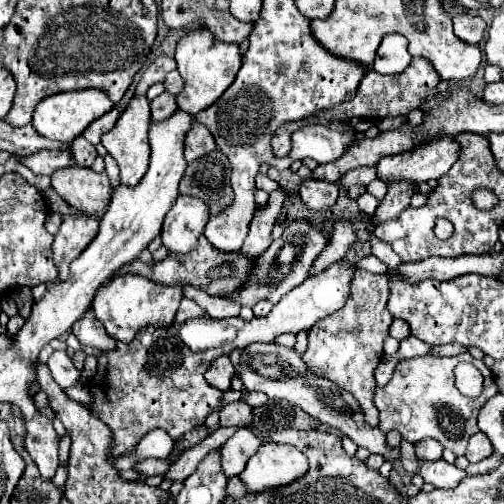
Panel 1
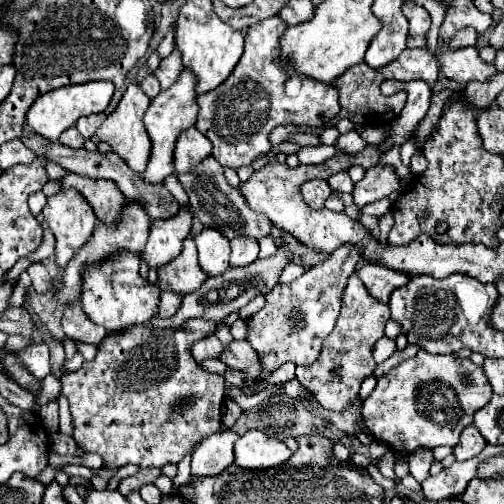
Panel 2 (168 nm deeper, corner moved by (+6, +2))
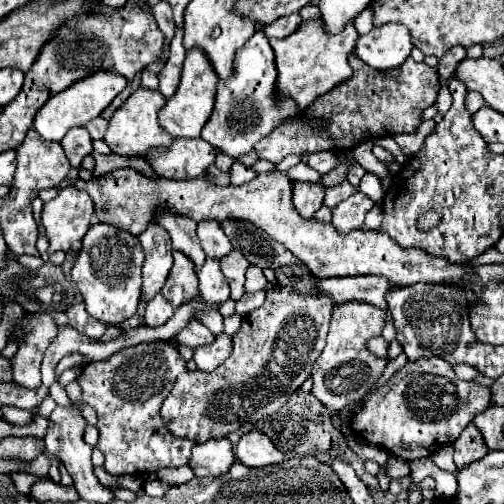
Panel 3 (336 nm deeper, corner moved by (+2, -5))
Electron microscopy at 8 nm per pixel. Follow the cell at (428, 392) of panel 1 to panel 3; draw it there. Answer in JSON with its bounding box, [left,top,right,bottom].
[350,360,490,460]

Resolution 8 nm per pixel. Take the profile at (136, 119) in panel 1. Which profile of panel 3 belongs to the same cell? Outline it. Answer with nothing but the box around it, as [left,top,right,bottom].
[104,88,174,156]

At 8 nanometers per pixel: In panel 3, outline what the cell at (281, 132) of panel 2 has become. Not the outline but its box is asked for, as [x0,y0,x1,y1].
[254,54,440,164]

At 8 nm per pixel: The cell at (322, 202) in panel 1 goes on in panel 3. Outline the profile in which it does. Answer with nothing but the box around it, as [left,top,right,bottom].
[292,182,324,218]

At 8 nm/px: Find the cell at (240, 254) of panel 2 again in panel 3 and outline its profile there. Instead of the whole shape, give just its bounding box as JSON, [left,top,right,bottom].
[220,250,248,300]

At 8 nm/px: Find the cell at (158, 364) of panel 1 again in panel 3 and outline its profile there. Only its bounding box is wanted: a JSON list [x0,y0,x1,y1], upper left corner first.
[78,342,194,474]

